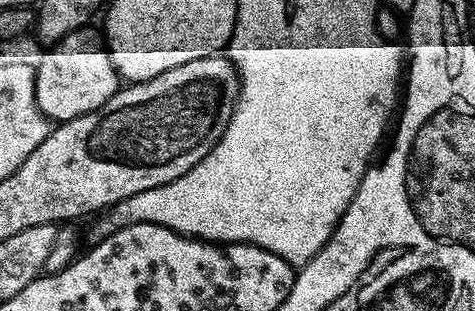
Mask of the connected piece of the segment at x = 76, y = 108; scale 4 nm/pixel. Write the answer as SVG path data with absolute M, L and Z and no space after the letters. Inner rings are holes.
M84 29L67 35L56 48L46 49L49 51L35 62L35 100L50 123L70 122L87 112L95 112L119 88L117 69L111 64L108 49L96 50L97 42L89 33Z

